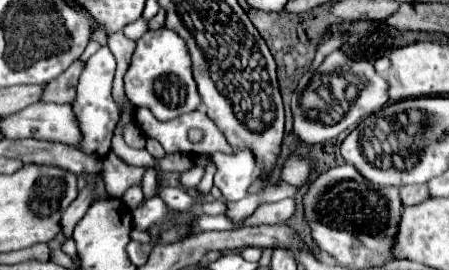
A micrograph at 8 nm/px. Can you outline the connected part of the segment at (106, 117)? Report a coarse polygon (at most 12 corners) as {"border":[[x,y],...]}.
{"border":[[101,47],[85,63],[71,103],[81,141],[103,159],[119,123],[111,97],[115,57]]}

